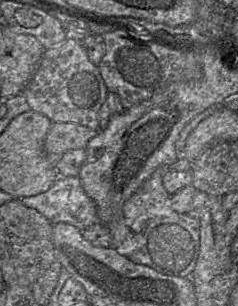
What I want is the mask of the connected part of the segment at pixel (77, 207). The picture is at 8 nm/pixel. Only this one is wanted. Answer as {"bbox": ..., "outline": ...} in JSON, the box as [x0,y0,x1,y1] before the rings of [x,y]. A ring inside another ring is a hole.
{"bbox":[20,176,100,231],"outline":[[[58,176],[54,184],[47,191],[35,196],[23,197],[20,200],[25,206],[39,211],[52,224],[67,223],[82,231],[100,222],[96,204],[86,194],[77,176]]]}

